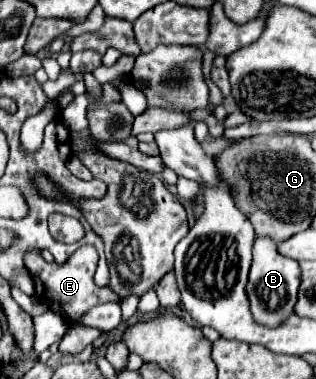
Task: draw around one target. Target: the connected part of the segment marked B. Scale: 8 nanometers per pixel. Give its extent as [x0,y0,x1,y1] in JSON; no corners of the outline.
[248,237,300,327]

